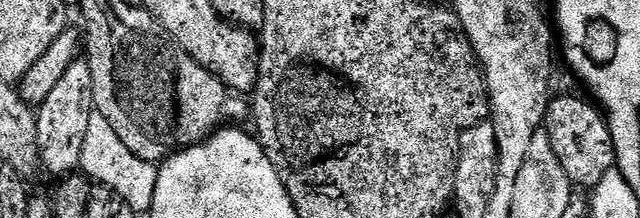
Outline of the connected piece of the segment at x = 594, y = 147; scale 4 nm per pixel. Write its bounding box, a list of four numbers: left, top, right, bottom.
[542,97,616,188]

